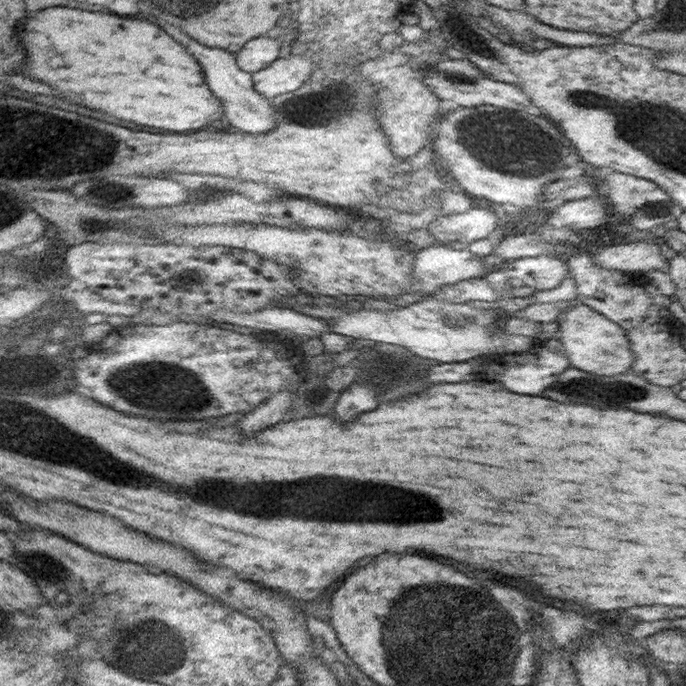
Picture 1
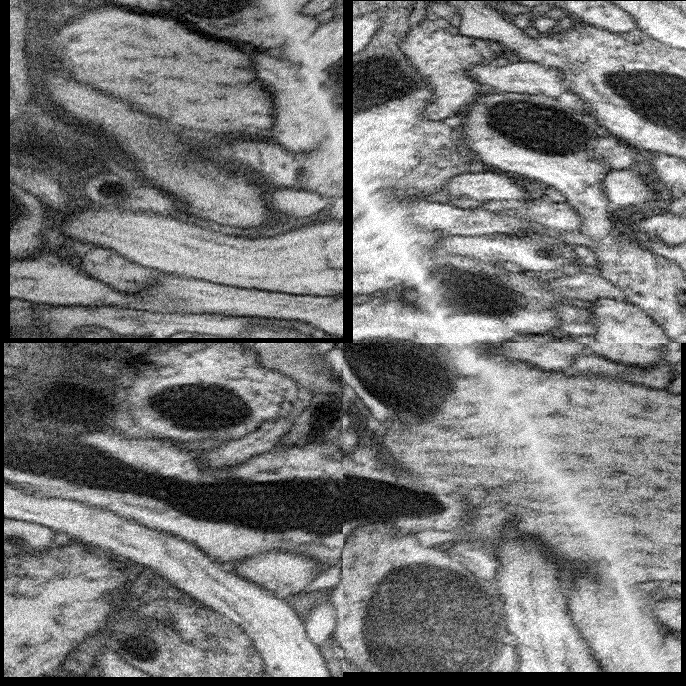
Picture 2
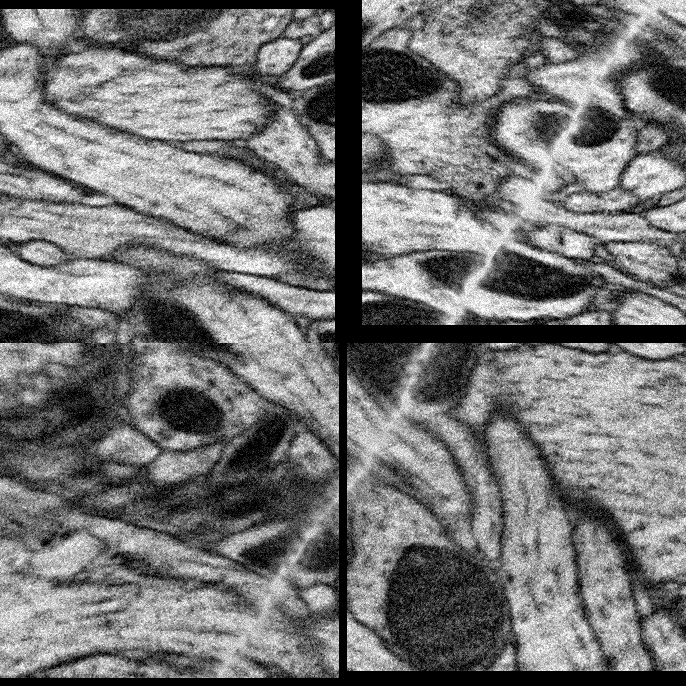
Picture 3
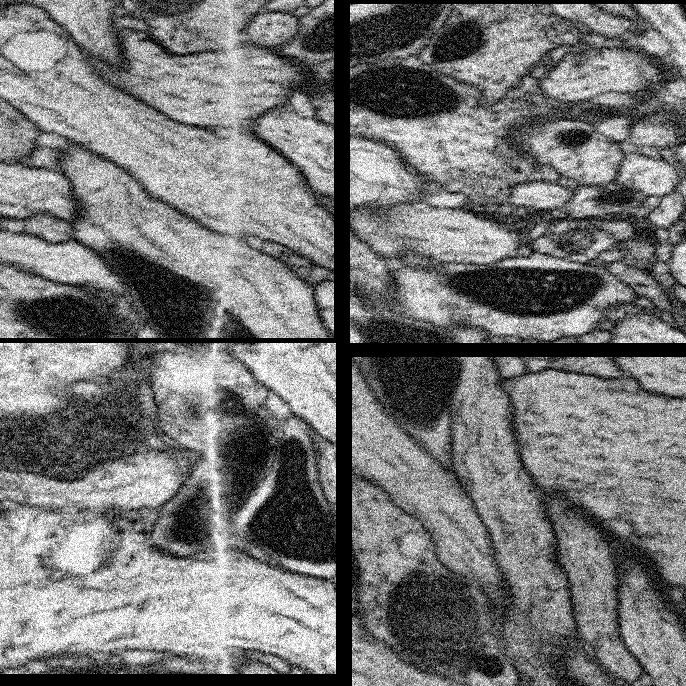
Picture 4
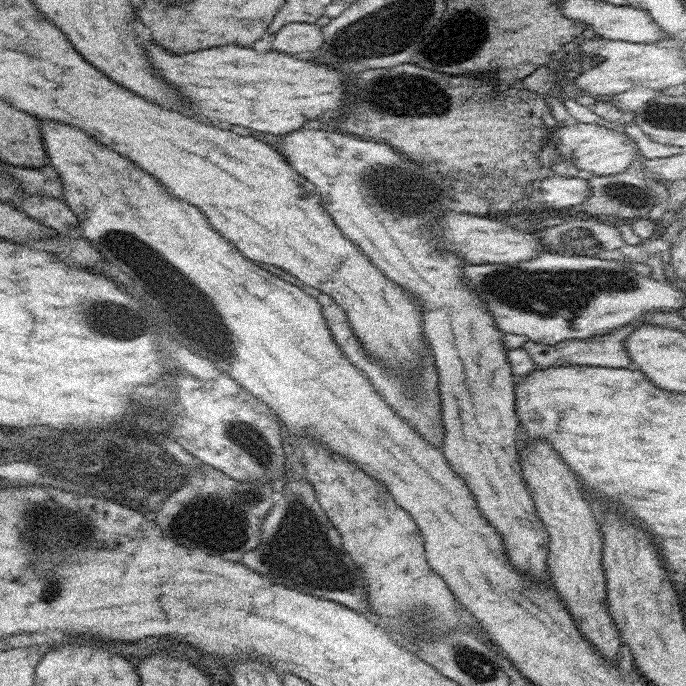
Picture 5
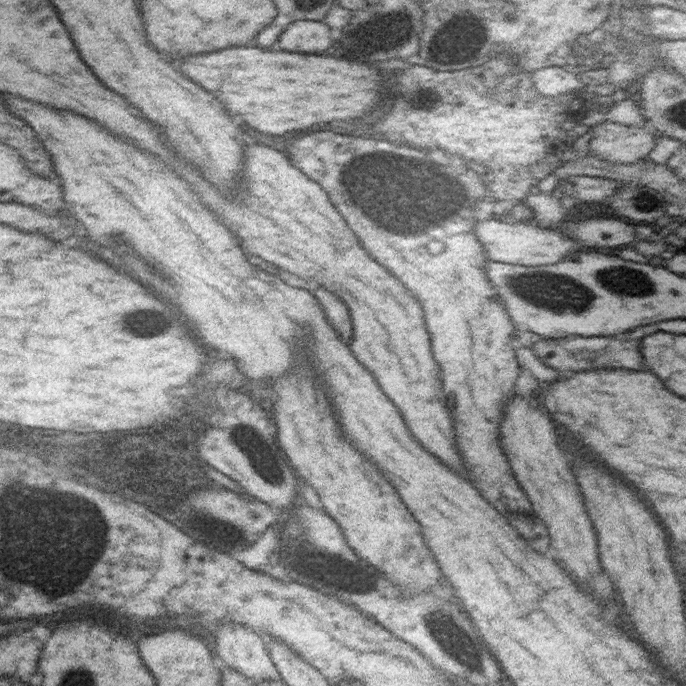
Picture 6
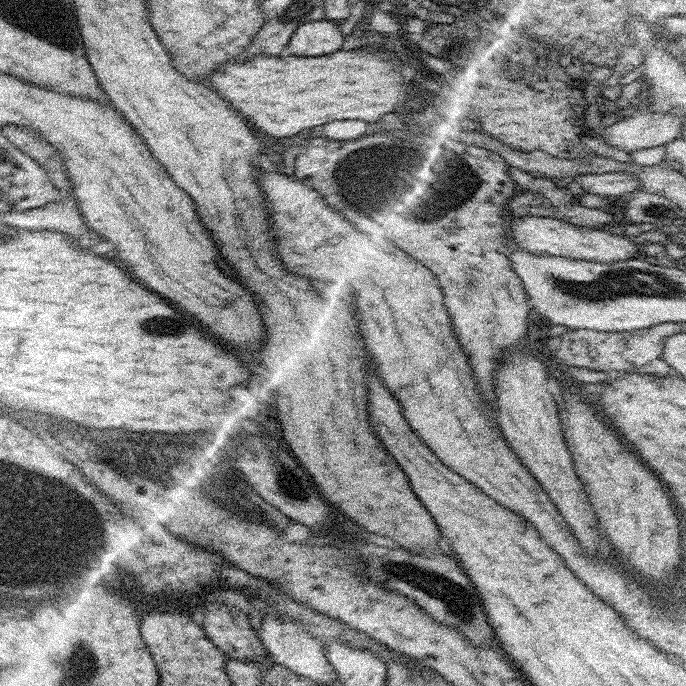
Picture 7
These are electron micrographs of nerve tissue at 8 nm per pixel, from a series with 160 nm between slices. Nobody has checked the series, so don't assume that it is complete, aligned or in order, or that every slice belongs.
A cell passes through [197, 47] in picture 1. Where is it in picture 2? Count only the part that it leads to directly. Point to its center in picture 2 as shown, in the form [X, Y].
[297, 118]

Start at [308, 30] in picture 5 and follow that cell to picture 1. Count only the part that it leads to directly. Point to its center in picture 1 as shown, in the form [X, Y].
[257, 54]

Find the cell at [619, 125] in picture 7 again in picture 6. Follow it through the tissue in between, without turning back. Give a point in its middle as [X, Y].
[617, 143]

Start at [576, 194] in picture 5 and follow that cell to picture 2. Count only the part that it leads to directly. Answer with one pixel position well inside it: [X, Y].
[490, 187]

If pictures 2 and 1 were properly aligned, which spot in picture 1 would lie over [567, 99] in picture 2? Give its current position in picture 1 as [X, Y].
[553, 117]

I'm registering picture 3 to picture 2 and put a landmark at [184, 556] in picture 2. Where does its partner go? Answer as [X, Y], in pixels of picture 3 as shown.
[166, 553]

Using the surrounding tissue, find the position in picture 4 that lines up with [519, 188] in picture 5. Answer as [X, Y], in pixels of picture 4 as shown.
[527, 187]

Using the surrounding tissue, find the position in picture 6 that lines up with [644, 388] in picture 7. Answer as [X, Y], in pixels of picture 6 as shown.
[632, 391]

